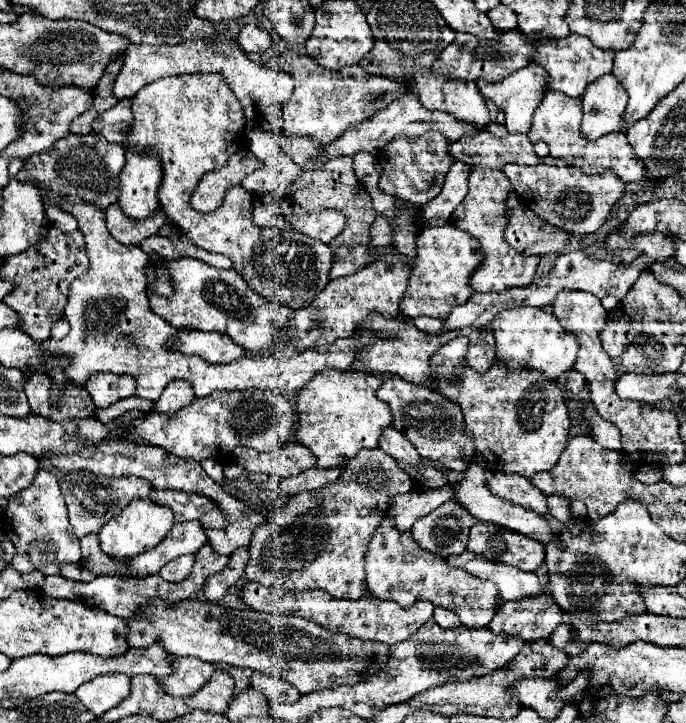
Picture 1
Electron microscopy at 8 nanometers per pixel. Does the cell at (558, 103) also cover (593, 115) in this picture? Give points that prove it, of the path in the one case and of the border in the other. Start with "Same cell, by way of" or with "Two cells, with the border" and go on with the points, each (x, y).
Two cells, with the border (581, 98), (581, 107), (583, 107), (584, 111), (581, 131), (584, 136), (587, 136), (589, 139), (598, 139), (610, 132), (625, 130)

